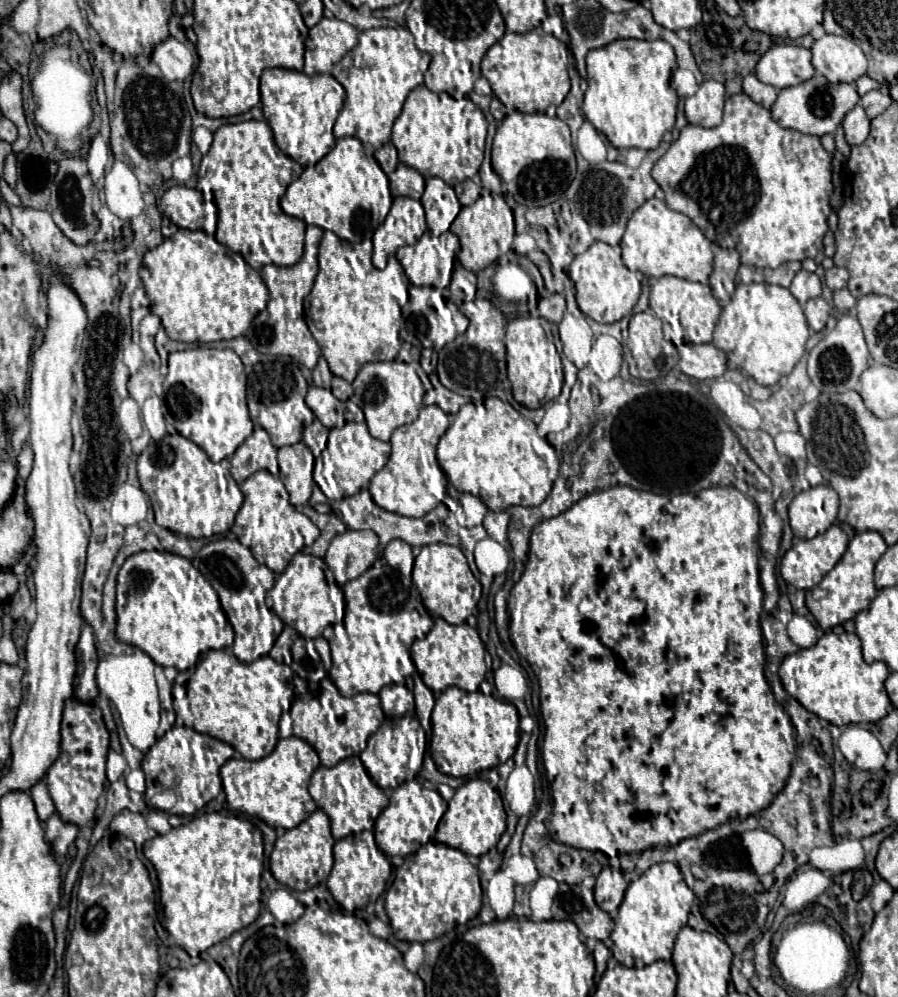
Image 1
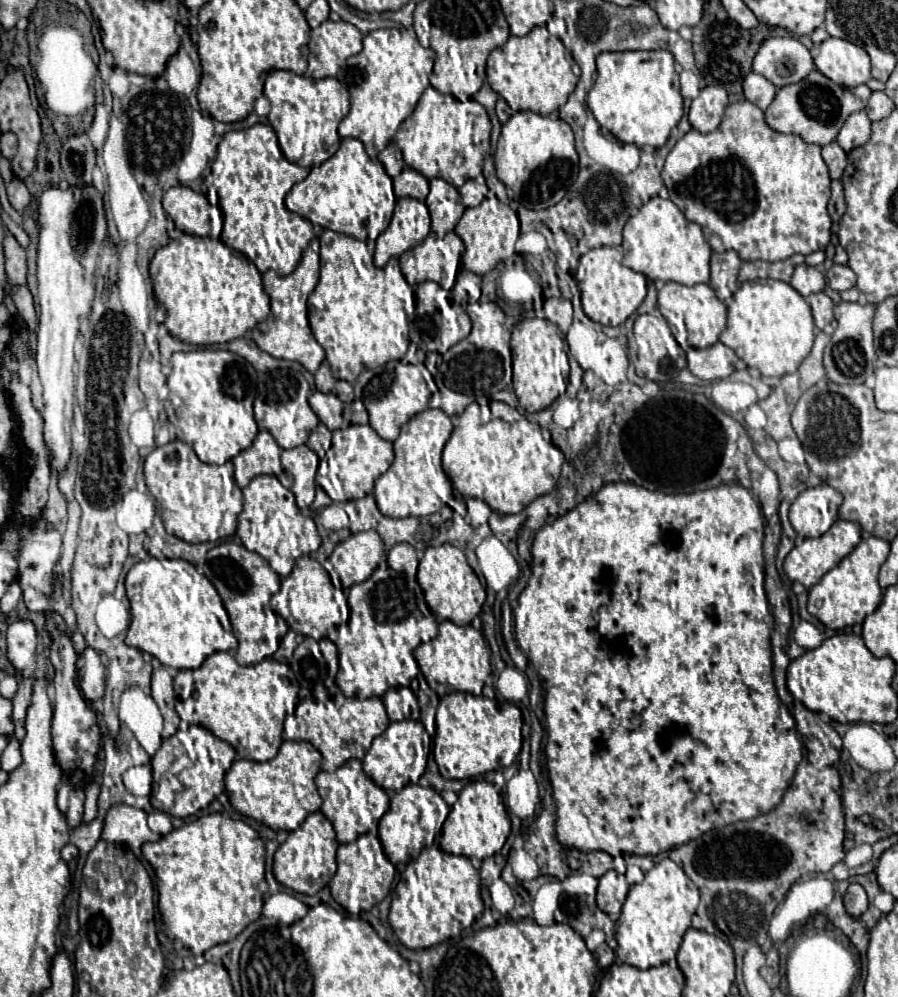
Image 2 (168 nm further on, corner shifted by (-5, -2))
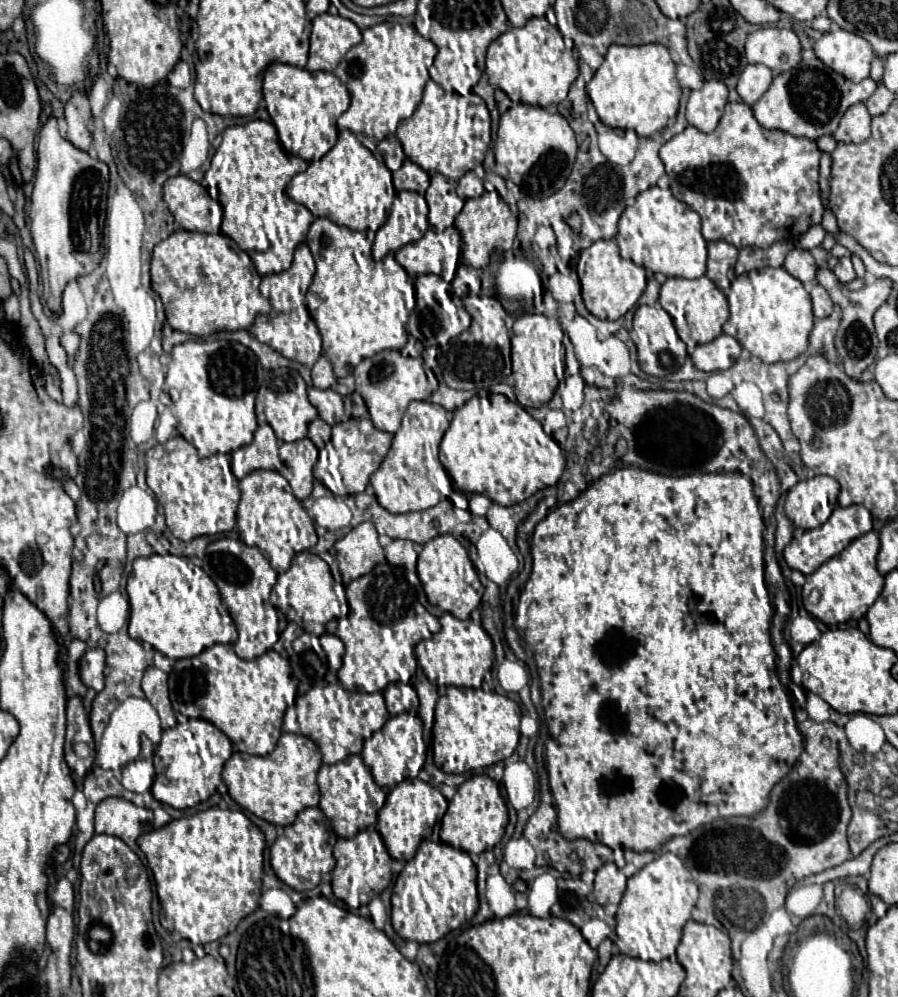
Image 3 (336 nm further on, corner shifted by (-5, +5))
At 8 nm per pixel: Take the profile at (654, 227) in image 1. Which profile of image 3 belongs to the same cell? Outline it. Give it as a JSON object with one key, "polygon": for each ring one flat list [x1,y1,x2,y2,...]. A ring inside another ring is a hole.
{"polygon":[[650,187,640,193,636,203,626,207,620,217,616,241,624,259,632,259,652,273,684,279,696,279,706,273,706,239,700,233,700,217,678,201,670,189]]}

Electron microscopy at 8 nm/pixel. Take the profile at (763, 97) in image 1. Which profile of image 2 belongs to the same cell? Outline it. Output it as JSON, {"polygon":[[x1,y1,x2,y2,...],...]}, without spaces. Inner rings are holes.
{"polygon":[[750,72,744,78,744,98,748,102,766,110,770,106,770,102,774,100,774,96,776,96,776,86,770,84,766,78,762,78,760,74]]}

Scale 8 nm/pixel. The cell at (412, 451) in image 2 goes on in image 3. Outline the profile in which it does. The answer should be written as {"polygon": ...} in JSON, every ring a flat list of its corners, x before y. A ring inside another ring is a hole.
{"polygon":[[412,401,404,413,402,427,394,433,392,447,380,469,370,477,370,485,378,503,390,513,410,513,434,507,452,495,452,481,438,461,440,441,450,425,444,407,430,401]]}

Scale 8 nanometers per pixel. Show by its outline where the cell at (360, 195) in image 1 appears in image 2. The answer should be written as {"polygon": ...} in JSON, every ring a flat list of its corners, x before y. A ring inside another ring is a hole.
{"polygon":[[344,138,340,150,324,164,310,170,310,174,292,186,286,194,285,205,288,210,310,220,314,226,328,228,358,240,376,240,390,224,396,196,393,180,383,165,370,160,364,144,356,138]]}

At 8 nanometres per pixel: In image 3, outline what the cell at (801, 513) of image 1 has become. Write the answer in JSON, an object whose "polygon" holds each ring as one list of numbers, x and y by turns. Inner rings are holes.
{"polygon":[[828,475,798,481,786,495,786,515,796,527,816,529,838,505,838,493,838,481]]}

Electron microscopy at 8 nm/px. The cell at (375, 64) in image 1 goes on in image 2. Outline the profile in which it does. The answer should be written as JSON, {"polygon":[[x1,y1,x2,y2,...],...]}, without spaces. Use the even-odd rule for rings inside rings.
{"polygon":[[413,27,379,29,364,36,360,54,350,56,336,78,350,92,350,114,340,122,340,138,358,138,372,160,388,146,398,126,412,114,422,92,430,86,434,50,422,48]]}

